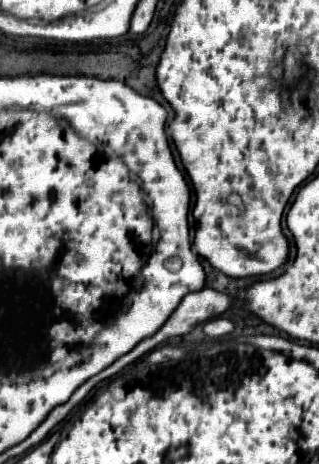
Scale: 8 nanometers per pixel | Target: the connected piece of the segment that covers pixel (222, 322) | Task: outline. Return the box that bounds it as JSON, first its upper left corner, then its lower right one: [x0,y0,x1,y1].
[204,317,234,337]

